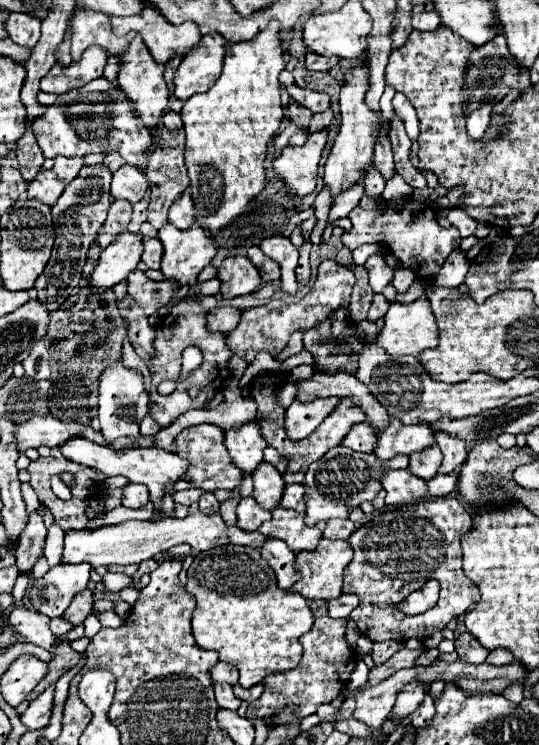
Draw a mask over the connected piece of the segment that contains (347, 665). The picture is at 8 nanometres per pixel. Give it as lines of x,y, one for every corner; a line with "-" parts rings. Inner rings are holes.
311,600
309,606
313,610
315,624
307,634
301,636
303,658
295,670
289,670
285,674
271,674
265,678
263,694
249,704
245,714
251,722
263,720
267,726
279,726
293,720
303,720
315,714
317,706
333,702
339,696
341,688
349,682
349,674
357,664
357,654
345,642
347,620
329,618
325,600

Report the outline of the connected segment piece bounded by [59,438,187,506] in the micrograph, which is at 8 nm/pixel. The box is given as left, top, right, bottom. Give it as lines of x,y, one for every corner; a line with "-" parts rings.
71,438
67,440
61,448
61,454
67,460
73,460
77,464
95,468
107,476
127,476
131,482
139,482
145,484
149,488
151,494
151,502
155,502
155,506
161,504
163,496
165,496
165,486
173,486
185,472
187,472
187,462
183,458
179,458
173,452
161,450
161,448
131,448
131,450
113,450
109,446
99,446
95,442
89,442
85,438

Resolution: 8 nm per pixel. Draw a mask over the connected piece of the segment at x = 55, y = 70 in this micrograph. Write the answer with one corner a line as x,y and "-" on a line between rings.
89,46
79,62
69,66
55,64
41,80
41,90
51,94
65,94
75,88
83,88
87,82
101,78
107,64
107,54
99,46

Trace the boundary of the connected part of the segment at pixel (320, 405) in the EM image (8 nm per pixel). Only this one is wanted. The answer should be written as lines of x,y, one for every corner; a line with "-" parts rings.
317,398
307,404
295,400
285,412
285,432
289,440
299,442
307,438
333,412
337,402
339,398

